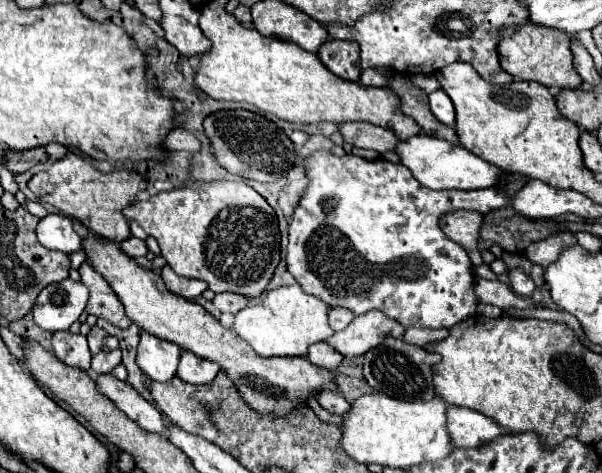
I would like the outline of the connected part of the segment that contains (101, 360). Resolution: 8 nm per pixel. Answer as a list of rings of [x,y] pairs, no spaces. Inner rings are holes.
[[[120,348],[112,350],[112,352],[100,352],[92,358],[92,372],[94,374],[108,374],[114,366],[118,366],[122,360],[122,352]]]

